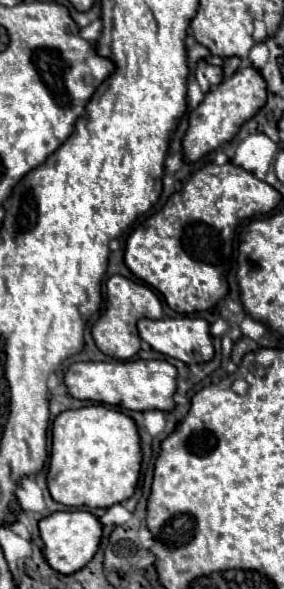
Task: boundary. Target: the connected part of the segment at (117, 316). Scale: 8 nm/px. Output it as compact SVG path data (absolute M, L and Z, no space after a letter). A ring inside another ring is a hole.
M112 275L106 281L106 297L108 297L110 305L100 315L100 319L92 325L92 339L102 353L106 353L110 357L114 357L114 353L116 353L116 357L122 359L122 361L132 359L140 349L140 337L138 337L138 331L136 331L136 321L142 319L142 317L160 319L162 317L160 299L158 299L156 293L150 291L148 285L130 281L122 275Z

